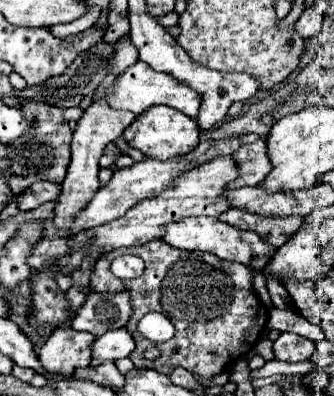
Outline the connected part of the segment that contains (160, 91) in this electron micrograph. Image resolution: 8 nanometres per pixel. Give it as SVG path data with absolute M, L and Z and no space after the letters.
M136 61L124 73L116 75L114 83L108 89L104 89L104 99L112 109L126 109L126 111L132 111L134 115L144 113L152 105L168 105L196 119L198 109L200 109L200 95L194 93L194 89L180 85L180 81L176 81L174 77L168 77L168 73L152 71L144 61Z

